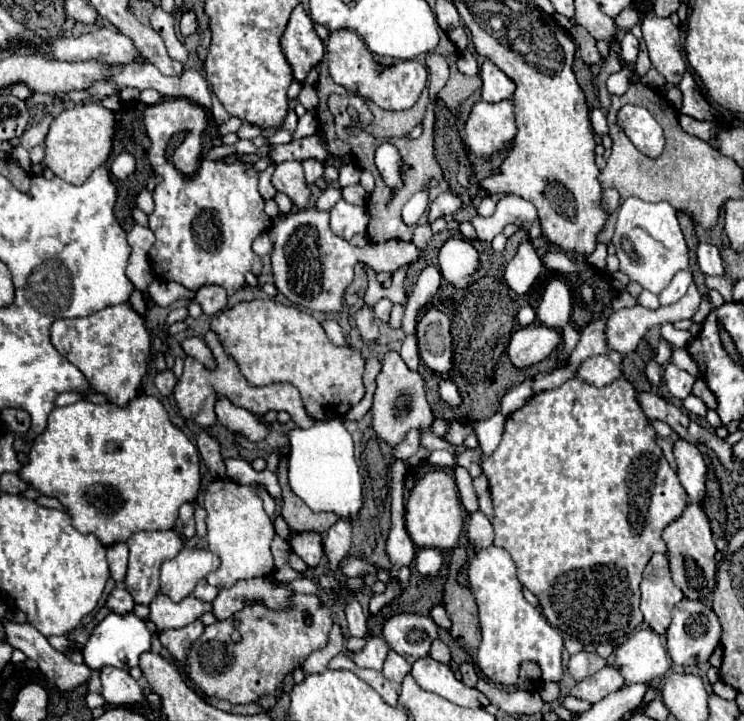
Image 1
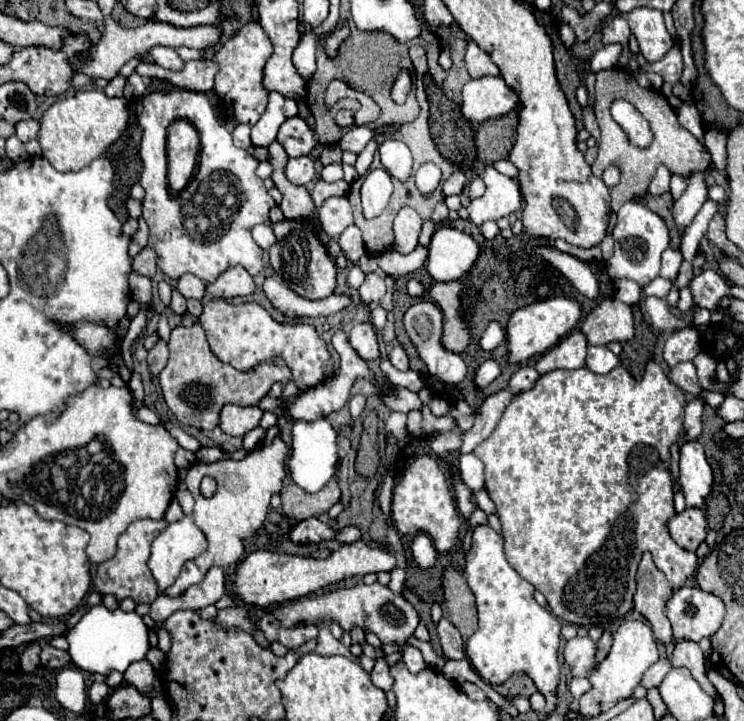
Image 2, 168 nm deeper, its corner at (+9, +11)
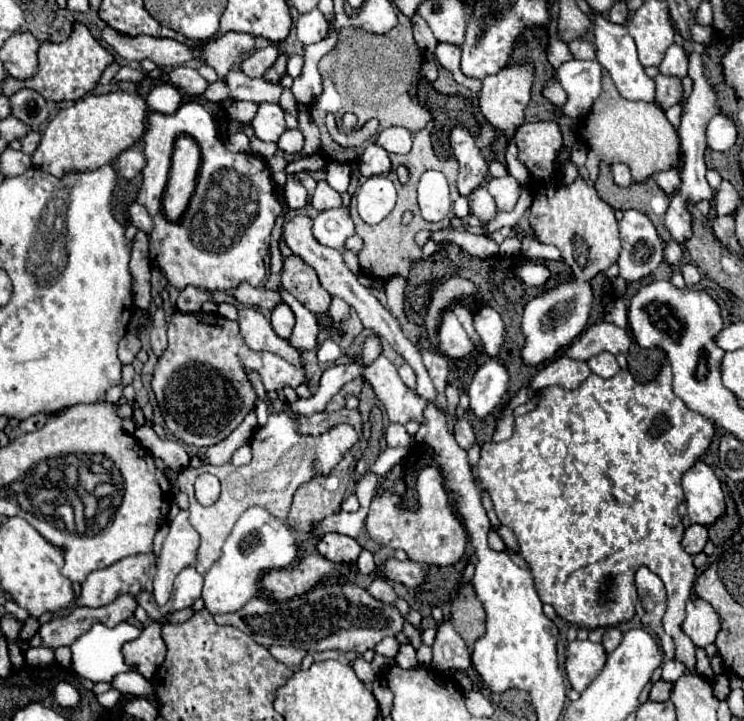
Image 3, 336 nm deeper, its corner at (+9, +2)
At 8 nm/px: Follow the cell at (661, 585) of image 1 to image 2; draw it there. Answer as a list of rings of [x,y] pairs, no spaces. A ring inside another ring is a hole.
[[[649,552],[643,554],[639,572],[637,572],[637,592],[635,592],[635,610],[641,612],[659,642],[669,644],[673,640],[671,622],[665,614],[665,604],[671,598],[671,588],[667,584],[665,574],[653,564],[653,558]]]

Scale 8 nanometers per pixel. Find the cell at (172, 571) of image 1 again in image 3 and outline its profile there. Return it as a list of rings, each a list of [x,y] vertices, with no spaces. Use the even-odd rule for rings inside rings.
[[[179,511],[169,523],[169,535],[157,561],[157,575],[153,579],[153,595],[159,605],[165,605],[171,597],[173,581],[177,573],[189,565],[195,565],[199,549],[199,533],[189,523],[189,511]]]

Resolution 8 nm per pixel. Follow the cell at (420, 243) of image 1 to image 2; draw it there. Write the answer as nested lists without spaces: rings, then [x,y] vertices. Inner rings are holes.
[[[403,206],[395,216],[395,250],[399,254],[409,254],[417,246],[423,220],[411,206]]]

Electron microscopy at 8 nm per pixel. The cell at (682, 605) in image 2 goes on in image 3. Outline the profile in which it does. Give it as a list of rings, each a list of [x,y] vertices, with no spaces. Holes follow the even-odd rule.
[[[699,597],[689,599],[687,617],[685,617],[681,629],[685,631],[685,635],[691,637],[691,641],[697,647],[707,647],[709,643],[715,641],[717,633],[721,631],[721,617],[713,609],[713,605],[709,605],[707,601],[703,601]]]

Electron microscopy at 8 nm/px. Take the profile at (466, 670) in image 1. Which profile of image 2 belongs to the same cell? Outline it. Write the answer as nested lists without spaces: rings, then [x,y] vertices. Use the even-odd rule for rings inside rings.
[[[445,616],[441,618],[441,622],[437,624],[437,632],[439,632],[439,640],[441,640],[441,648],[443,654],[451,660],[461,660],[465,658],[465,646],[461,640],[459,630],[455,628],[455,624],[451,624]]]

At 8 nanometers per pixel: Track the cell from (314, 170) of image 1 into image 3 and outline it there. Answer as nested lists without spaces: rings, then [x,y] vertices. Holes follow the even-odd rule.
[[[295,175],[287,177],[287,183],[285,183],[285,201],[287,201],[289,209],[301,209],[307,203],[307,189],[303,187],[303,183]]]

